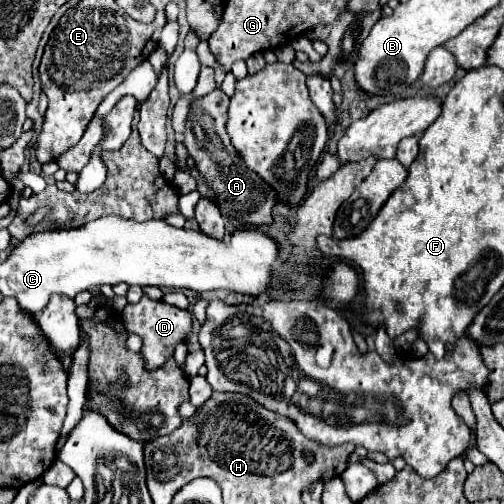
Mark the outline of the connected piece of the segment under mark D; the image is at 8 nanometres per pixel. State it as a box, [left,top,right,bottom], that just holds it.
[122,296,192,370]

